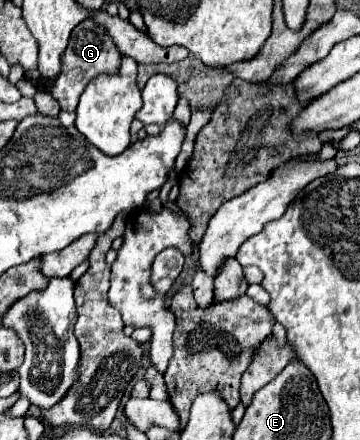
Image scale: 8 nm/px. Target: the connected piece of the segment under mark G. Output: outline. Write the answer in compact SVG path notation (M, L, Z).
M88 18L84 22L80 22L74 30L72 30L72 36L70 36L70 42L68 42L68 48L64 52L64 58L62 58L62 74L60 78L54 82L54 88L52 88L52 94L54 98L58 100L60 108L62 110L68 110L68 112L74 112L76 106L78 106L78 98L80 94L84 92L86 84L96 78L98 74L104 74L104 72L116 72L120 68L120 60L122 60L122 54L120 50L116 48L114 40L108 36L108 32L104 30L104 26L100 26L96 20Z

